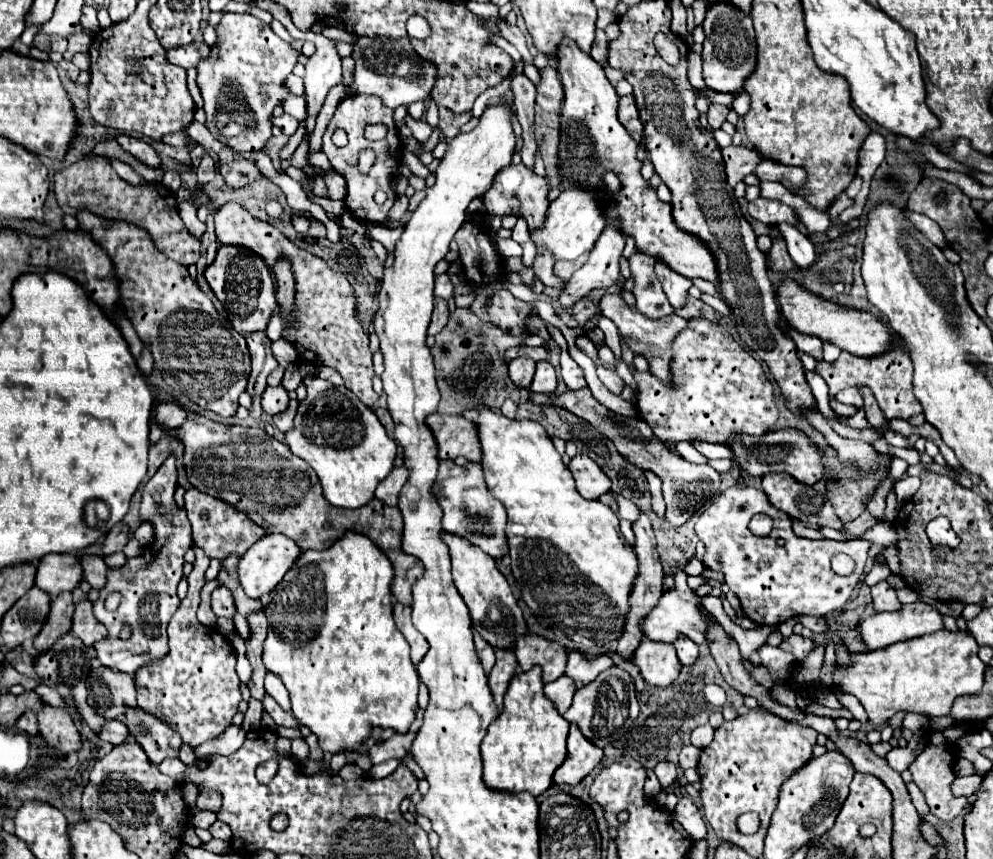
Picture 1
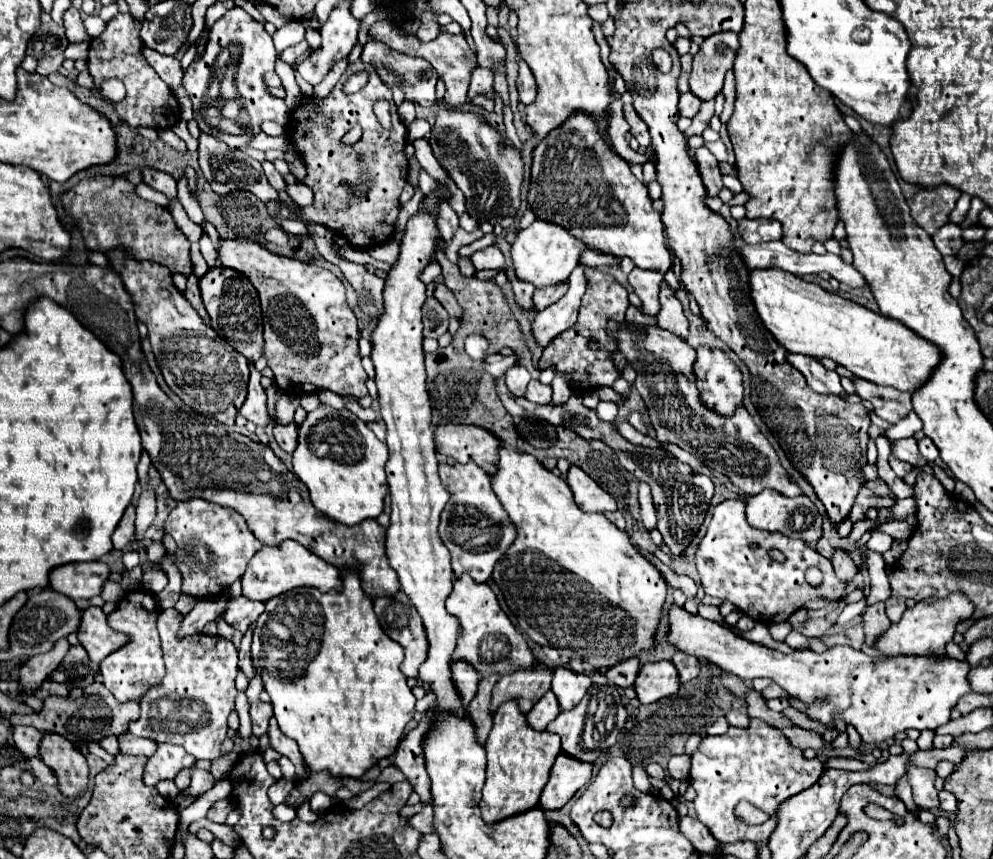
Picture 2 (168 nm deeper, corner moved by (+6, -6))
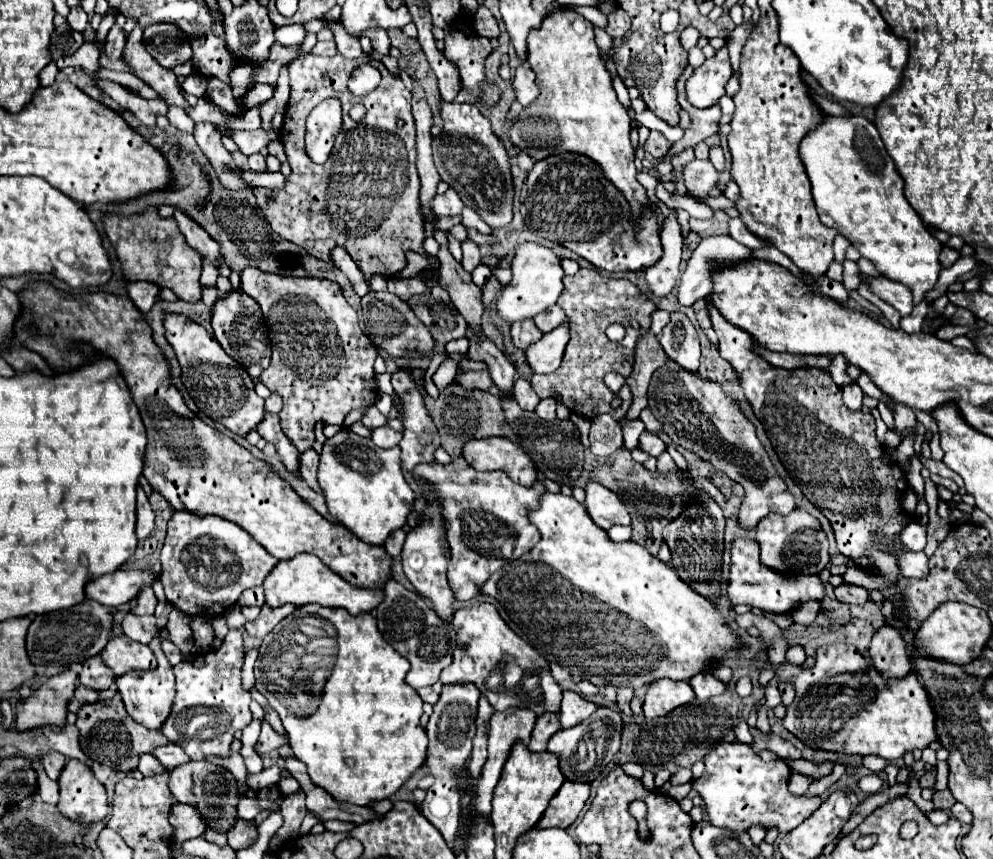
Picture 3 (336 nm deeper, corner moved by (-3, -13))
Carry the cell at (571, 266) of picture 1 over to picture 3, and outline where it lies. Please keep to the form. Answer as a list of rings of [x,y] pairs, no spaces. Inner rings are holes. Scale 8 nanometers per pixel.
[[[555,304],[553,308],[547,308],[547,312],[541,312],[541,314],[535,316],[535,324],[541,328],[541,332],[553,330],[563,320],[565,320],[565,310],[561,310],[559,304]]]

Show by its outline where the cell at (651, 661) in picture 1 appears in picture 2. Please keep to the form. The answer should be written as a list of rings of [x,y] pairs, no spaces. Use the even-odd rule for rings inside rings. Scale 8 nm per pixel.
[[[668,661],[646,663],[646,665],[642,665],[642,669],[636,677],[634,689],[638,693],[638,701],[644,705],[650,705],[662,697],[678,693],[678,689],[680,689],[678,671]]]

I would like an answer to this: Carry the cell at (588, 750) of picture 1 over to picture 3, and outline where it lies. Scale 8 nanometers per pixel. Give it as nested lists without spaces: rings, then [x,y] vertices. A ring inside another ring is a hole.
[[[565,780],[559,792],[551,798],[549,808],[537,822],[537,828],[555,828],[555,826],[569,828],[577,820],[587,798],[589,798],[589,784]]]

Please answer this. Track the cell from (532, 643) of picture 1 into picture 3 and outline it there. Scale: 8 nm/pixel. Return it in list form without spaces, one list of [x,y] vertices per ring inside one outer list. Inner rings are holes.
[[[509,708],[509,712],[495,712],[491,716],[491,722],[489,722],[489,758],[483,766],[483,774],[481,778],[477,780],[477,798],[475,798],[475,804],[473,808],[483,814],[483,816],[489,816],[491,812],[491,798],[493,798],[493,790],[499,782],[499,776],[501,776],[501,768],[509,756],[509,750],[511,746],[521,740],[523,744],[529,744],[529,736],[531,736],[531,730],[533,730],[533,724],[535,724],[537,716],[533,716],[533,712],[529,712],[529,708]]]

